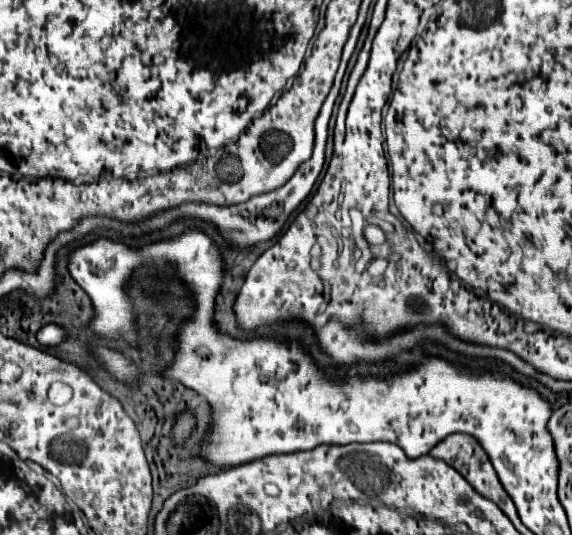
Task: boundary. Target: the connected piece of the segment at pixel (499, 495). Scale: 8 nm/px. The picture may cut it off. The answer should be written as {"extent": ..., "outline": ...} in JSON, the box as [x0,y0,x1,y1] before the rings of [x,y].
{"extent":[429,434,515,512],"outline":[[[451,434],[451,436],[447,436],[445,440],[441,440],[441,442],[429,452],[429,456],[437,458],[437,460],[443,460],[443,462],[447,462],[449,466],[453,466],[481,496],[485,496],[487,500],[495,502],[503,512],[515,510],[515,504],[513,504],[511,496],[509,496],[509,494],[503,490],[503,486],[499,484],[499,478],[497,478],[497,474],[495,474],[495,470],[493,470],[493,466],[491,466],[491,462],[489,462],[489,456],[487,456],[487,452],[483,450],[483,446],[477,442],[477,438],[473,438],[473,436],[469,436],[469,434]]]}

